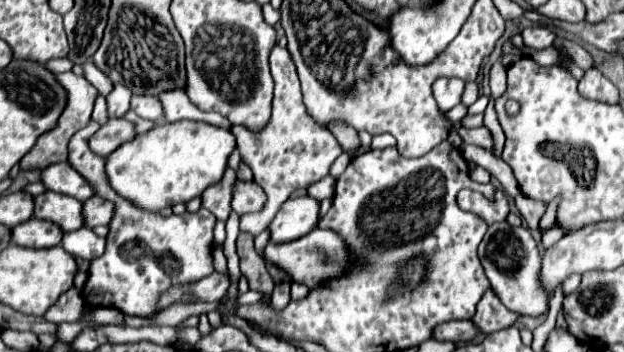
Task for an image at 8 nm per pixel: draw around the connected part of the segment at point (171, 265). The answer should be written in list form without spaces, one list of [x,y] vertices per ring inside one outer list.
[[[91,120],[87,128],[79,130],[69,142],[69,164],[81,172],[89,184],[95,188],[97,196],[111,200],[115,204],[115,216],[109,224],[107,250],[101,258],[91,262],[89,278],[83,290],[85,302],[93,306],[113,306],[123,314],[131,316],[153,316],[157,296],[165,292],[173,284],[181,282],[197,282],[209,276],[213,271],[213,228],[215,216],[201,208],[199,212],[183,212],[179,216],[161,216],[157,212],[145,212],[129,200],[121,200],[117,192],[113,192],[107,176],[105,176],[105,158],[97,156],[89,148],[89,138],[99,130],[99,126]]]

